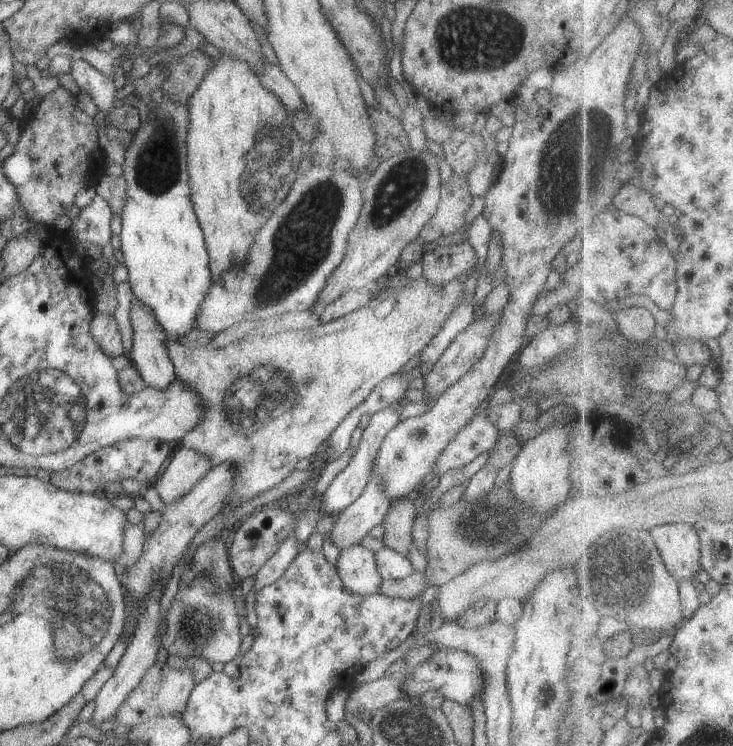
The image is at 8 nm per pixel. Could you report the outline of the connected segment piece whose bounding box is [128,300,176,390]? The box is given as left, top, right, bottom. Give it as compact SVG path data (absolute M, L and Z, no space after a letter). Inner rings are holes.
M138 300L132 306L130 319L134 346L128 358L147 387L165 390L176 381L175 369L164 345L167 334Z

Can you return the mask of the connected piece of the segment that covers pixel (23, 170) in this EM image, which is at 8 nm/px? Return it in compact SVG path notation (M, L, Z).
M62 86L46 94L38 110L25 112L22 118L22 135L14 148L14 154L2 162L3 174L14 186L19 210L38 225L53 229L56 219L66 215L75 204L75 197L86 188L94 187L104 175L107 162L98 144L96 119L78 108L77 98Z

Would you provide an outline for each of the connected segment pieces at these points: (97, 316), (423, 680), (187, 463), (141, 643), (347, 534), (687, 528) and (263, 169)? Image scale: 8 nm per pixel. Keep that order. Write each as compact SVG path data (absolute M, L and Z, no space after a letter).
M95 313L90 320L89 332L109 358L127 355L123 348L121 334L115 323L114 314Z
M440 648L434 655L428 657L424 663L413 668L413 672L406 682L404 695L411 699L418 699L428 690L434 689L438 690L446 701L453 701L469 708L478 698L482 699L484 686L483 667L474 655L457 649Z
M176 446L174 458L170 460L170 464L166 466L166 470L162 472L162 476L156 482L153 482L153 488L160 495L162 501L167 505L182 497L185 493L192 489L204 476L213 468L207 455L200 455L189 449L182 449Z
M164 587L160 591L153 591L153 594L145 601L144 611L141 613L136 631L131 637L132 640L130 640L130 643L126 646L126 652L124 652L118 667L113 670L112 677L102 686L98 695L94 698L96 710L94 710L92 718L88 721L90 727L98 727L113 715L116 715L119 707L128 697L128 694L142 681L148 668L157 662L157 652L161 646L157 633L159 623L161 622L160 604L163 590Z
M373 474L361 496L336 516L331 542L341 552L359 545L372 528L382 524L390 504L391 499Z
M691 523L661 525L654 528L652 534L654 534L654 538L656 538L656 542L658 542L658 546L660 546L662 554L664 554L664 561L676 581L696 580L696 576L703 569L703 539L696 531L695 526Z
M220 52L220 56L213 58L213 66L210 71L201 80L197 90L187 100L187 110L189 111L189 124L187 127L186 145L187 145L187 172L191 189L191 202L202 233L204 234L205 244L209 255L209 270L213 282L227 272L231 267L238 263L243 263L247 259L247 253L253 244L258 230L263 228L266 220L272 215L272 212L280 206L284 198L288 195L291 185L300 174L300 162L306 154L306 142L302 141L289 122L289 112L283 106L283 103L277 98L275 93L261 83L259 74L253 69L248 61L236 59L231 55Z

